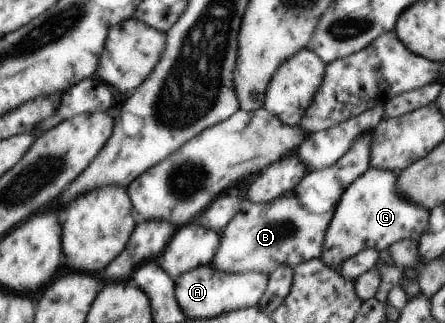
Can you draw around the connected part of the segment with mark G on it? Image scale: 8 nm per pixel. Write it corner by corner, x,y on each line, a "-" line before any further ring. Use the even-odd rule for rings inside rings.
369,167
358,180
354,180
354,184
350,184
350,192
342,196
338,216
330,220
330,232
326,232
326,244
322,246
319,258
339,271
344,260
363,249
380,252
399,241
418,240
428,230
428,220
429,212
398,194
397,176

